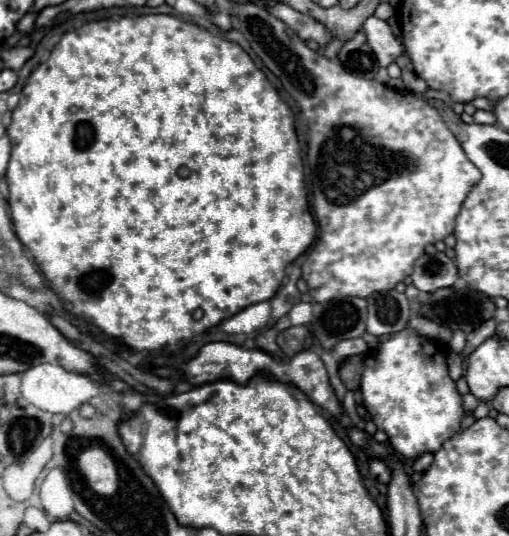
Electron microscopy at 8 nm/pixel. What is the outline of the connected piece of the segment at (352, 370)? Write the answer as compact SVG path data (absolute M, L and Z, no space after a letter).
M348 357L346 365L340 367L340 379L346 385L346 389L358 389L360 385L360 375L362 375L362 357Z

